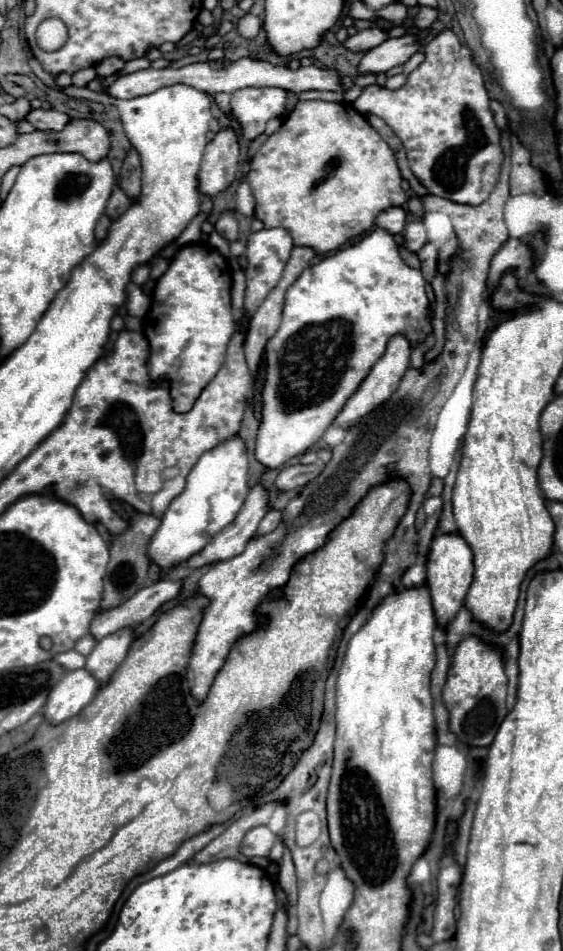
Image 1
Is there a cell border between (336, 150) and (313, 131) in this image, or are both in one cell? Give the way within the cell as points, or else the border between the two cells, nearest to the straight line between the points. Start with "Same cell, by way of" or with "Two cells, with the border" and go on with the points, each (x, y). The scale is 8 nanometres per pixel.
Same cell, by way of (324, 145)

